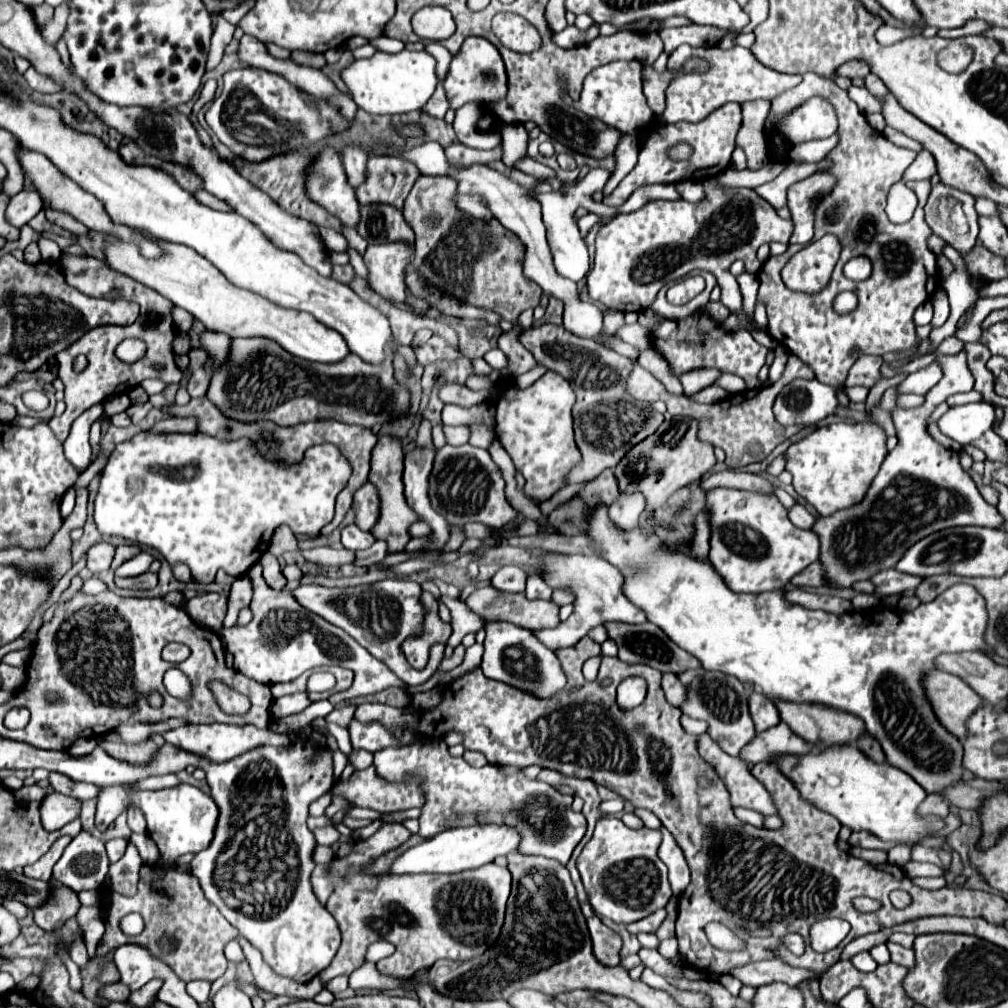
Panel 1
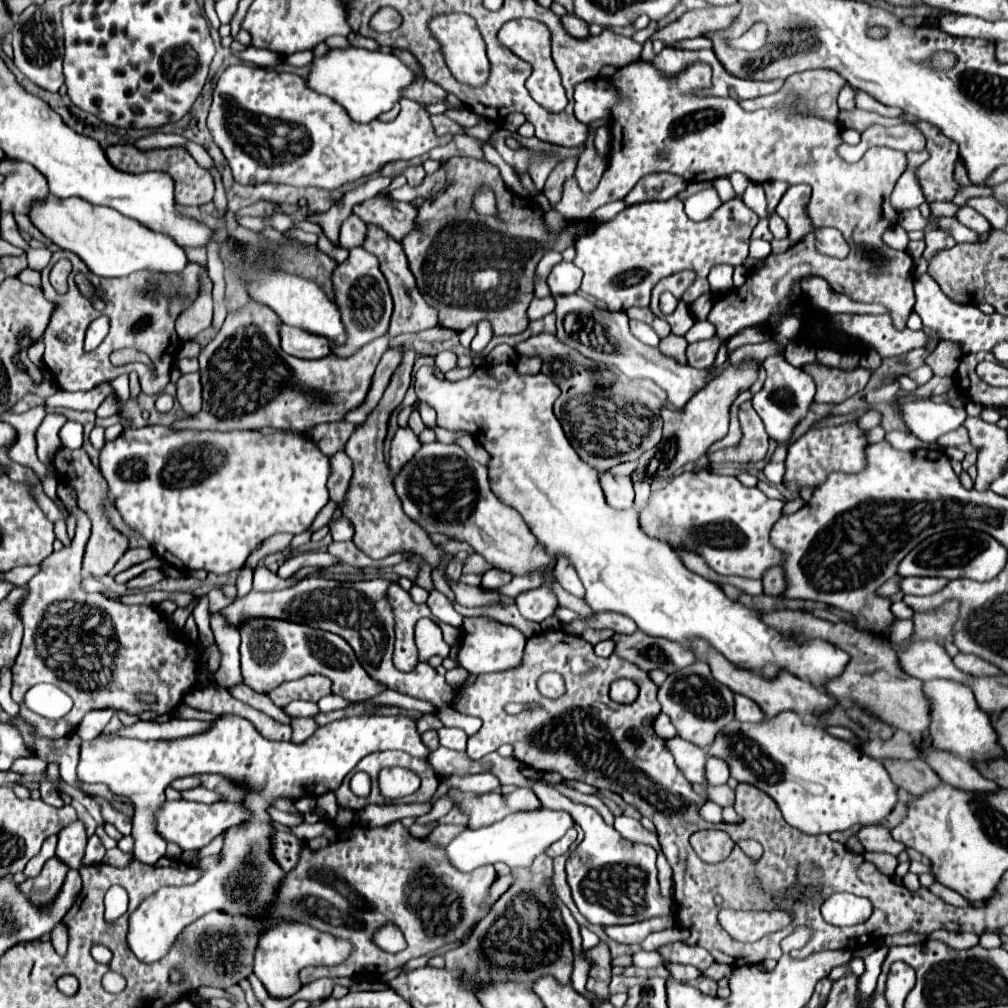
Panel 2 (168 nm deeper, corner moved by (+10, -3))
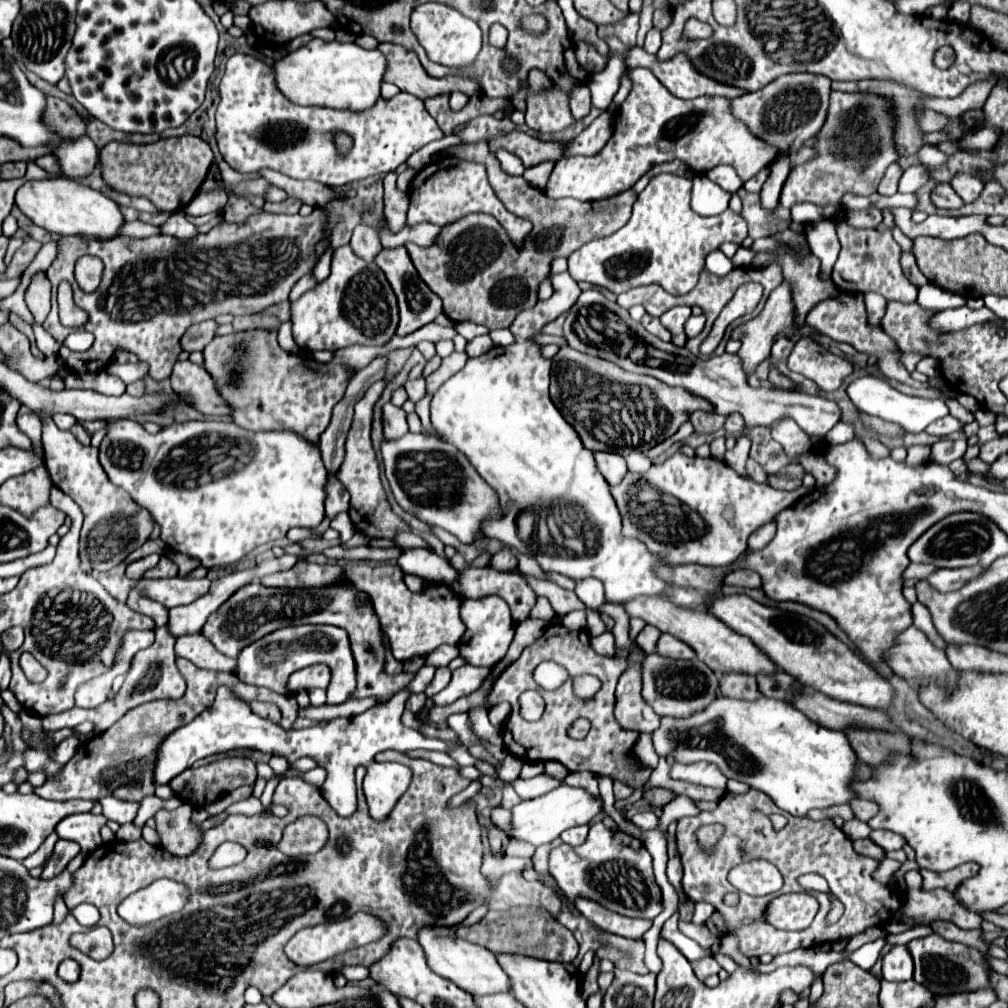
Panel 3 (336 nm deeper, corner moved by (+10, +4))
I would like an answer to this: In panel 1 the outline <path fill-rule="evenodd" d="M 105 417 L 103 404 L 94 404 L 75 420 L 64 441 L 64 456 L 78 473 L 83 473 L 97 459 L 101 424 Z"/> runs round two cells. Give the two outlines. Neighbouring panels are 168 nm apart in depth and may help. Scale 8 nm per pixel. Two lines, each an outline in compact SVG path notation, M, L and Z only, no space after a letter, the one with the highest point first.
M96 403L91 408L85 410L73 426L69 437L64 441L64 456L67 461L74 466L78 473L83 473L89 468L91 463L91 444L89 443L89 433L91 425L104 414L102 403Z
M105 414L101 415L101 417L97 418L95 422L91 425L90 435L89 435L89 443L91 444L91 463L94 462L97 458L97 454L99 452L99 440L101 437L101 424L102 420L107 417Z

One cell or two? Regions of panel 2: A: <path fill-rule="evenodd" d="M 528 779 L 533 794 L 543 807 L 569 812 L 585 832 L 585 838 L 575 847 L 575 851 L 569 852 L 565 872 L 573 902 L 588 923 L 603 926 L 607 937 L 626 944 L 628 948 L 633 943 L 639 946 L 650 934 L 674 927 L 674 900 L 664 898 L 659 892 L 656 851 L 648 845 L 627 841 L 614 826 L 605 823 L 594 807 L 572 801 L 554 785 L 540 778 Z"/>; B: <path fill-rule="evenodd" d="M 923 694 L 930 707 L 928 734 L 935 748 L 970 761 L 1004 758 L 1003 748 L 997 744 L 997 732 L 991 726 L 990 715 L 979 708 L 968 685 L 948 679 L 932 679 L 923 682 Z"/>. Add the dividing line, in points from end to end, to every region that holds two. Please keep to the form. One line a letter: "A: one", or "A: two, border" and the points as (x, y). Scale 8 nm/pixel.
A: two, border (672, 916), (654, 916), (627, 924), (603, 926)
B: one

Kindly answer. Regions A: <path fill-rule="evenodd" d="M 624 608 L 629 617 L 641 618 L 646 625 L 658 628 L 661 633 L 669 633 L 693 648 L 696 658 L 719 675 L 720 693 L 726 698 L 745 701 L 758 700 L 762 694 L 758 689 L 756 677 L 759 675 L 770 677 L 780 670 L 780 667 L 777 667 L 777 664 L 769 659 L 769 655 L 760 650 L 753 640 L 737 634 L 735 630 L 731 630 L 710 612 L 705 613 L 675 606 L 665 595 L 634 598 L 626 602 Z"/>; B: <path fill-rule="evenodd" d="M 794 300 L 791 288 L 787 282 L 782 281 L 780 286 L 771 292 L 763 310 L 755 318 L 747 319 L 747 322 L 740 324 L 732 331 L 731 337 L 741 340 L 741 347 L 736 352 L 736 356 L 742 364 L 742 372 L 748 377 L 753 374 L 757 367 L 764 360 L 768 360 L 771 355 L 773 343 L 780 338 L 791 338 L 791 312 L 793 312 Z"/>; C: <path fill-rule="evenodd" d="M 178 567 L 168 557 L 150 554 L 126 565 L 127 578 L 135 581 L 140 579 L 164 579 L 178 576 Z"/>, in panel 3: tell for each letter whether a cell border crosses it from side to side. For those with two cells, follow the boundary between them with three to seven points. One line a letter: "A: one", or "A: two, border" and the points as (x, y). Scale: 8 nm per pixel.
A: two, border (719, 676), (727, 672), (737, 672), (755, 677)
B: one
C: two, border (161, 555), (157, 563), (141, 575), (142, 578)

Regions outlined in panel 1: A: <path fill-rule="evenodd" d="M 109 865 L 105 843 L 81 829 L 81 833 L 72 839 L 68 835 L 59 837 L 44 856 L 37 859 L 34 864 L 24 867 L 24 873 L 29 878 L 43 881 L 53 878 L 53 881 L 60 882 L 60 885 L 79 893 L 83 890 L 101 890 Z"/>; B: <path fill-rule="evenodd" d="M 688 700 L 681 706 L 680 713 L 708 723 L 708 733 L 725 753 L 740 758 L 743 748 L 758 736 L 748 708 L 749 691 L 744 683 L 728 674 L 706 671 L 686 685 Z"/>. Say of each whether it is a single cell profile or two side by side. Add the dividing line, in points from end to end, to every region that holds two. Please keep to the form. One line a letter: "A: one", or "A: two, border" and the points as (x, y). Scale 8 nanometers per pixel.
A: two, border (70, 839), (62, 854), (53, 864), (52, 877)
B: one

